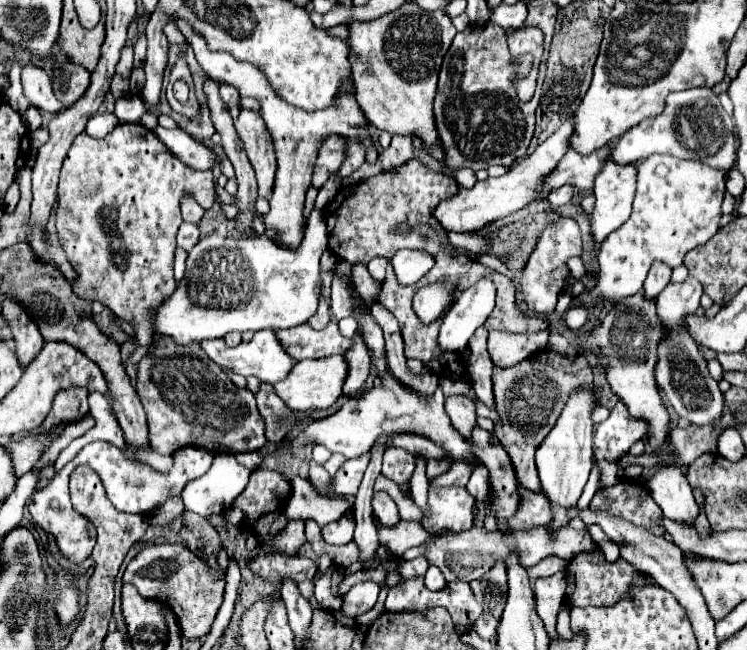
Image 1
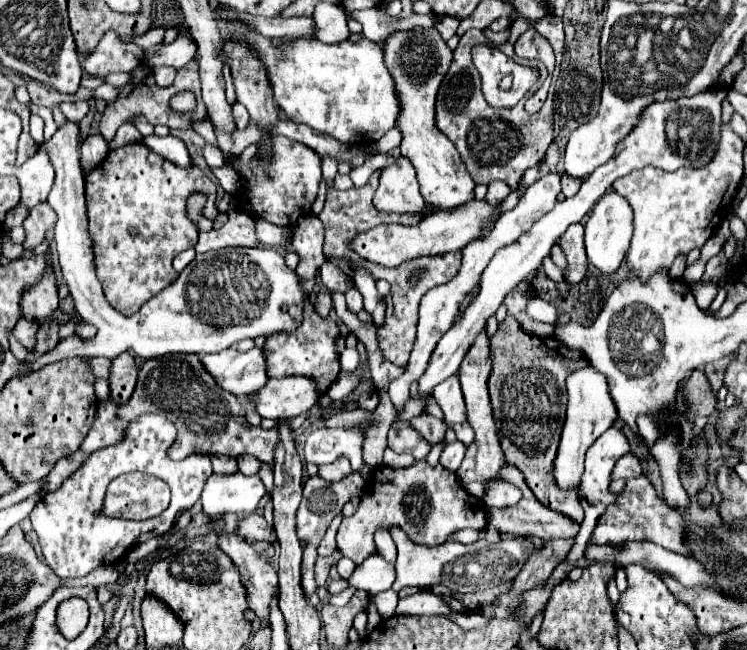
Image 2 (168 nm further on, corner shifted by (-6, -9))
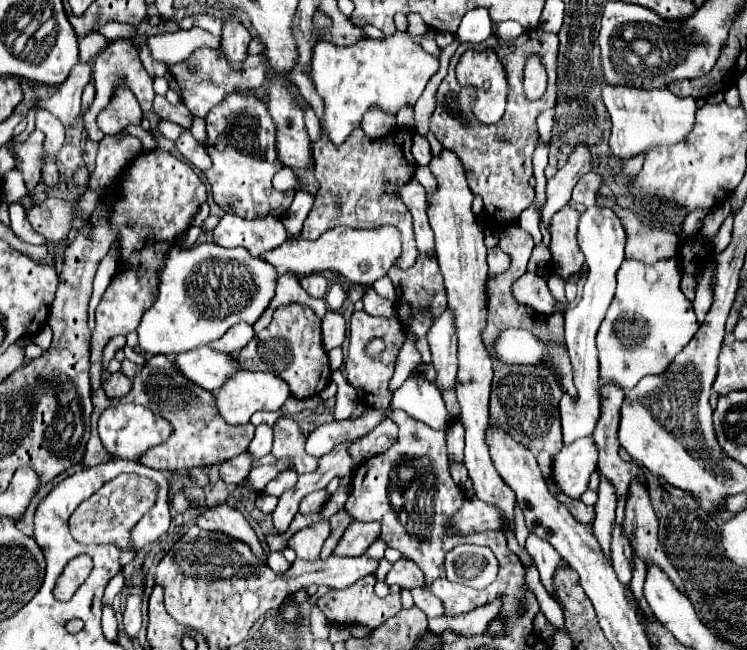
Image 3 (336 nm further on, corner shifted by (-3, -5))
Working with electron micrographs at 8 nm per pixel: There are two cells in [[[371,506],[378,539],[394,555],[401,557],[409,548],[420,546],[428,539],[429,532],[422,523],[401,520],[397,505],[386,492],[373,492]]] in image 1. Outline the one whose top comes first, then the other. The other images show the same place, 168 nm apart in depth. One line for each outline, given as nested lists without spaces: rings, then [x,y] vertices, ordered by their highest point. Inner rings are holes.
[[[373,492],[371,506],[373,515],[378,517],[379,521],[385,526],[395,526],[398,521],[401,521],[397,505],[386,492]]]
[[[375,516],[373,522],[380,543],[387,546],[398,557],[403,556],[409,548],[420,546],[429,536],[429,532],[419,522],[401,520],[395,526],[385,526]]]

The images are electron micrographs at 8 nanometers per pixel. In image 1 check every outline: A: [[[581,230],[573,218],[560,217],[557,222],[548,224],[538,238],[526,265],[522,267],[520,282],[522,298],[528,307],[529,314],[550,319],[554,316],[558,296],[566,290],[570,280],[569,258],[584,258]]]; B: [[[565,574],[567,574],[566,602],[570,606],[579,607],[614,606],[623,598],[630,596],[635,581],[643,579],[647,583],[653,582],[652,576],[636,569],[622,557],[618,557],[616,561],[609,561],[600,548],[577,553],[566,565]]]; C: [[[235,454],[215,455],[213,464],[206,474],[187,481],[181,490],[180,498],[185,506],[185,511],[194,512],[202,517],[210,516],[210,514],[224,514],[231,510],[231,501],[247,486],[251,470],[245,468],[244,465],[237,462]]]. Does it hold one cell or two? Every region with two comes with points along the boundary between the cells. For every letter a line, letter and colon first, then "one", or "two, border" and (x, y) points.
A: one
B: one
C: one

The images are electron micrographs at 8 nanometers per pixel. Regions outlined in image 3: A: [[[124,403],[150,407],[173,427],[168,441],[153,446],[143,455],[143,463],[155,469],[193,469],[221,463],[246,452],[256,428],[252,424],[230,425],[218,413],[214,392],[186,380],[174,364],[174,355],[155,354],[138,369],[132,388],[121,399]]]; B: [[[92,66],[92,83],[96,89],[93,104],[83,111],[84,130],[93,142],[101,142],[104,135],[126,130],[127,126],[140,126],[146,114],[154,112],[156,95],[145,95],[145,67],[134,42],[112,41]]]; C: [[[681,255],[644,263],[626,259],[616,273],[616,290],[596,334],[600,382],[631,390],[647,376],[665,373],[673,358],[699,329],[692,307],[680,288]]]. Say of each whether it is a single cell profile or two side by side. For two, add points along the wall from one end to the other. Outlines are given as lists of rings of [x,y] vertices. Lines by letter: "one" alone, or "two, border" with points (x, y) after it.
A: one
B: two, border (145, 114), (132, 92), (126, 87), (120, 87), (95, 119), (97, 126), (104, 134)
C: one

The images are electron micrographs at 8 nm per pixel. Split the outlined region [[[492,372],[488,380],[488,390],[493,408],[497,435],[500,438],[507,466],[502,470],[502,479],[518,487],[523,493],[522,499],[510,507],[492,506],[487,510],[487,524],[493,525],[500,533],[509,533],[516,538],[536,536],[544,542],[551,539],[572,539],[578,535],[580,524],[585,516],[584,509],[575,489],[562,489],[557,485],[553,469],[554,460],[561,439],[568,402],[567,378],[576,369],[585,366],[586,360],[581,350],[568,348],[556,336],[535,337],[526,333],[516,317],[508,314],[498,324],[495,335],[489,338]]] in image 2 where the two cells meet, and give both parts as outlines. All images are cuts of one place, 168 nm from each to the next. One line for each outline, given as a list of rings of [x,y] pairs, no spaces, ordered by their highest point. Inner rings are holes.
[[[508,314],[498,324],[498,330],[492,338],[489,338],[489,341],[493,365],[488,380],[488,390],[497,435],[500,438],[501,448],[507,463],[515,465],[517,469],[522,471],[526,484],[545,508],[552,509],[552,512],[562,513],[576,524],[583,523],[585,512],[577,490],[560,488],[555,481],[553,469],[565,421],[565,410],[568,402],[568,374],[572,374],[576,369],[585,366],[584,354],[579,349],[568,348],[563,341],[559,341],[559,338],[554,335],[548,338],[540,338],[526,333],[518,319],[511,314]]]
[[[507,463],[507,466],[502,470],[502,479],[512,483],[512,485],[518,487],[523,493],[522,499],[516,505],[510,507],[492,506],[486,508],[487,510],[487,524],[493,525],[498,529],[500,533],[509,533],[516,538],[523,538],[523,536],[536,536],[543,539],[544,542],[551,539],[572,539],[578,535],[580,530],[580,524],[569,520],[568,517],[562,515],[562,513],[552,512],[552,509],[545,508],[540,503],[530,490],[530,487],[526,484],[524,474],[520,469],[517,469],[515,465]]]

